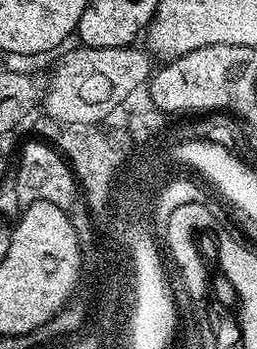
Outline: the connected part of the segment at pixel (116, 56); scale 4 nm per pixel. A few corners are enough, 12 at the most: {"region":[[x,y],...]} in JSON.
{"region":[[142,47],[64,51],[46,115],[98,125],[153,75]]}

